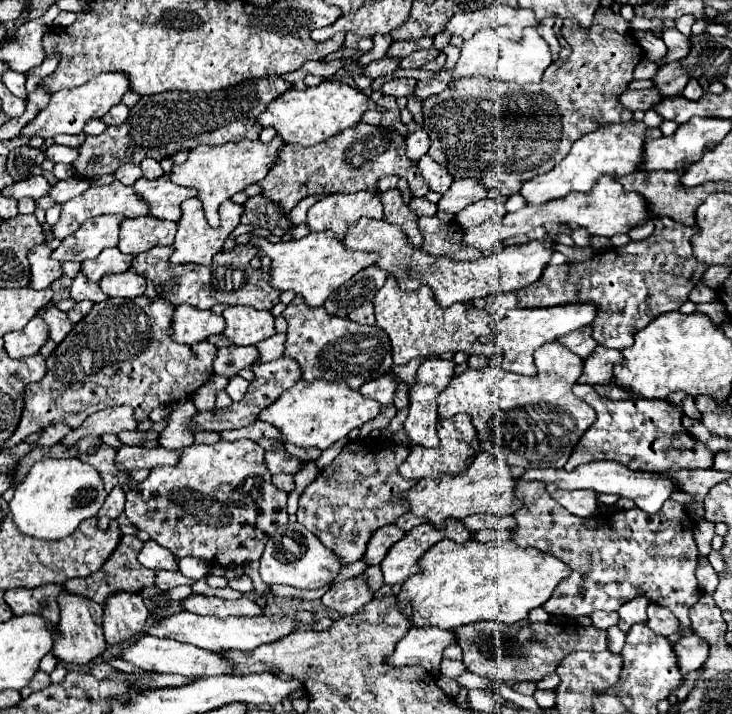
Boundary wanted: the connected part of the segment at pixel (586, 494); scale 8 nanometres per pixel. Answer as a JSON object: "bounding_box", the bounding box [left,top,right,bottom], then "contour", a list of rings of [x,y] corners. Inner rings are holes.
{"bounding_box":[550,490,598,518],"contour":[[[550,490],[552,498],[560,502],[570,514],[590,518],[598,508],[598,494],[594,490]]]}

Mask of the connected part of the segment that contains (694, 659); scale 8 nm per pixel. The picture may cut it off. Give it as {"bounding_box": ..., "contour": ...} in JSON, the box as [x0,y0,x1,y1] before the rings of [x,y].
{"bounding_box":[674,634,708,674],"contour":[[[686,634],[684,638],[680,638],[674,644],[674,650],[678,654],[678,664],[682,666],[682,674],[690,672],[690,670],[698,670],[706,658],[708,658],[708,642],[704,638],[700,638],[698,634]]]}

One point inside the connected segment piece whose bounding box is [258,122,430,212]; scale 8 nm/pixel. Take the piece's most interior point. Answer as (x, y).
(353, 160)

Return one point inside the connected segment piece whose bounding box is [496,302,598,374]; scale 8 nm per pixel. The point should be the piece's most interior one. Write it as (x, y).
(522, 331)

